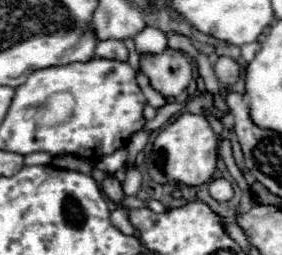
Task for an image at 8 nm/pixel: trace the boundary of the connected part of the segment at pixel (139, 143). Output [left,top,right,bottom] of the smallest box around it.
[126,130,148,164]

